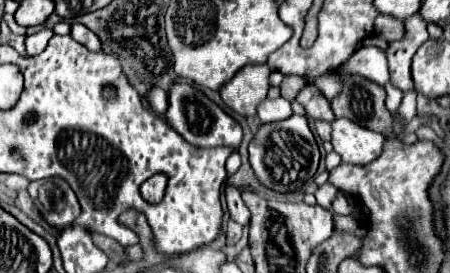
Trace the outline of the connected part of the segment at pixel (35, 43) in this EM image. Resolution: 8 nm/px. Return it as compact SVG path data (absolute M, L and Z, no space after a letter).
M41 30L41 32L29 34L29 36L25 38L27 54L39 54L39 52L47 46L47 42L49 42L49 38L51 38L51 36L53 36L53 32L51 32L51 30Z

